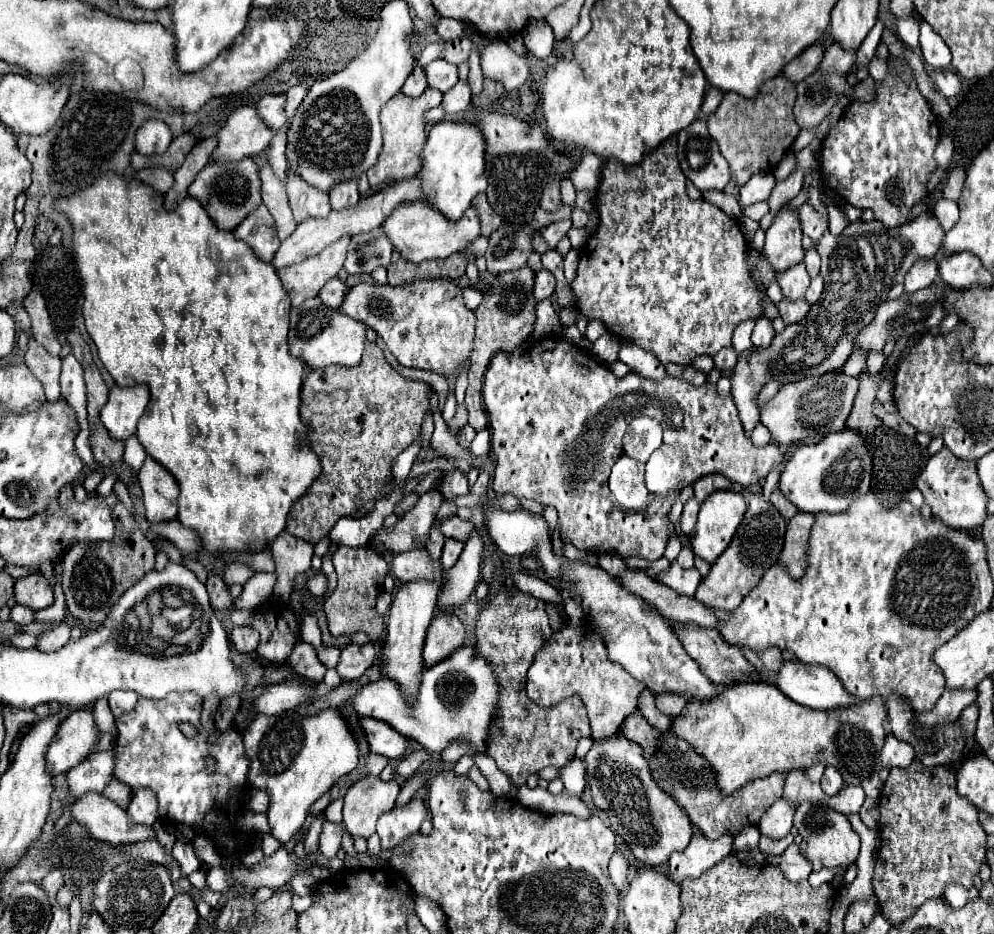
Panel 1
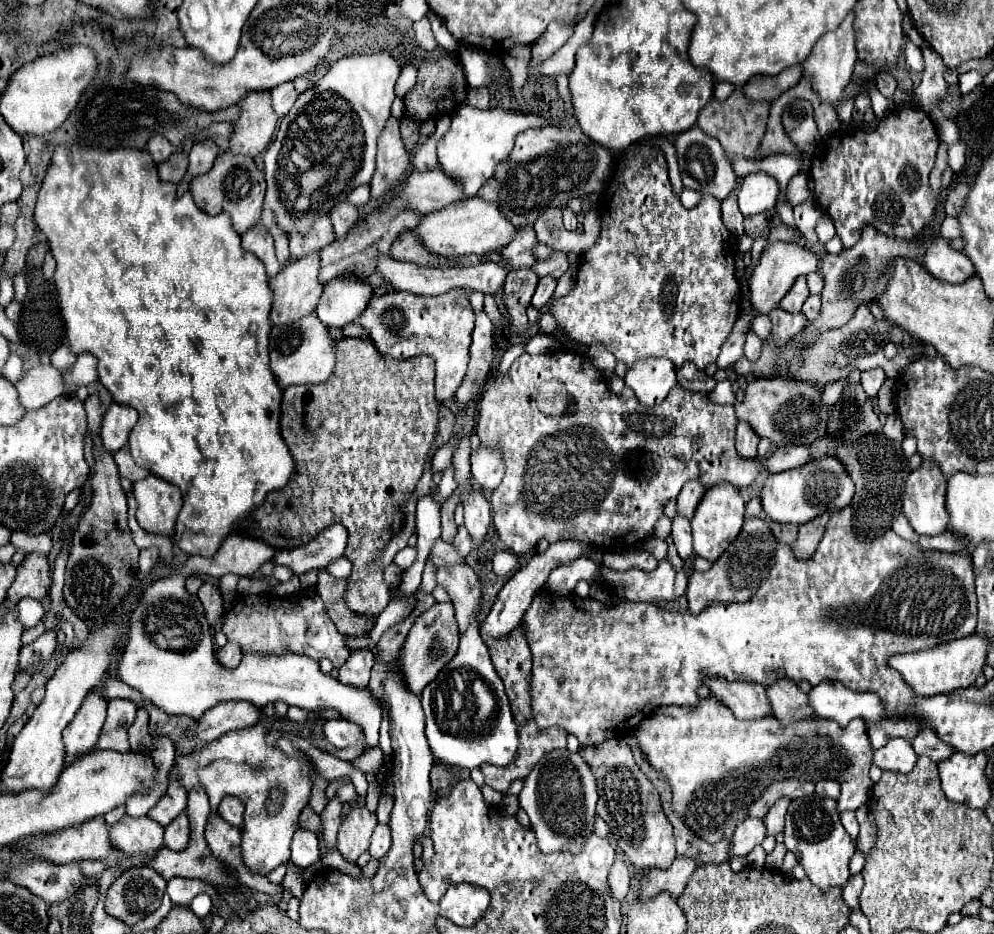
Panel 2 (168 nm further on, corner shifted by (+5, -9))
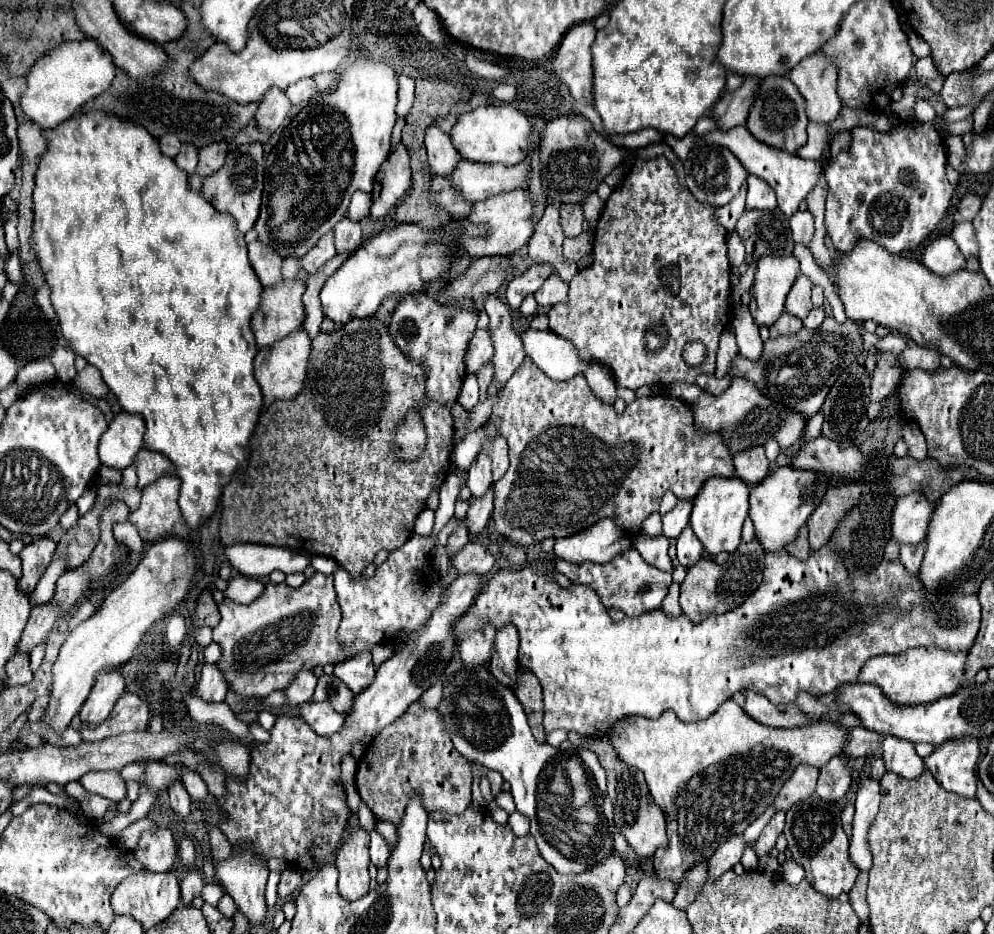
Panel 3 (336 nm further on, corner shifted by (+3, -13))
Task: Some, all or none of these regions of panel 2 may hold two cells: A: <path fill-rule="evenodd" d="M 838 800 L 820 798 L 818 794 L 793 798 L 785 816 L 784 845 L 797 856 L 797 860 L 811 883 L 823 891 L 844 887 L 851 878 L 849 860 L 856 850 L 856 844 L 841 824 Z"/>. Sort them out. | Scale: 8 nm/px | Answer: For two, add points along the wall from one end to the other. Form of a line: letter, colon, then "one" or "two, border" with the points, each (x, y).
A: one

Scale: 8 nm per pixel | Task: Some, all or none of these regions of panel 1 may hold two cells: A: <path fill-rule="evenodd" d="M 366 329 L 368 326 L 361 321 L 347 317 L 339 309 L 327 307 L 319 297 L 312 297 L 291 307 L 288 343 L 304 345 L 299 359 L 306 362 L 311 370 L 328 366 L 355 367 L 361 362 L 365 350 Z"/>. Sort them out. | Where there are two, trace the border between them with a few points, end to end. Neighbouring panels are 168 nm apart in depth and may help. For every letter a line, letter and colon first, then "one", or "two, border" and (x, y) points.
A: one

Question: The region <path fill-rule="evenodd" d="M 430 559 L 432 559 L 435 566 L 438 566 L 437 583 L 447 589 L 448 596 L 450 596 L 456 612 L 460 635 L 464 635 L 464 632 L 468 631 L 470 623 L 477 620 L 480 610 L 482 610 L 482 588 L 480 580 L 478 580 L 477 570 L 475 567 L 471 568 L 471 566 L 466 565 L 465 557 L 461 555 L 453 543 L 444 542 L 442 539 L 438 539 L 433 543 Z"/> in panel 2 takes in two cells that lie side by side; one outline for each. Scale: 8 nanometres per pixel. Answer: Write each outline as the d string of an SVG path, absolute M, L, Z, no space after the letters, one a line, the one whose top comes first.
M442 539L433 543L430 559L438 567L466 564L465 557L461 555L457 547L453 543L444 542Z
M466 564L438 567L436 579L447 589L456 612L460 635L464 635L482 610L482 588L477 570Z

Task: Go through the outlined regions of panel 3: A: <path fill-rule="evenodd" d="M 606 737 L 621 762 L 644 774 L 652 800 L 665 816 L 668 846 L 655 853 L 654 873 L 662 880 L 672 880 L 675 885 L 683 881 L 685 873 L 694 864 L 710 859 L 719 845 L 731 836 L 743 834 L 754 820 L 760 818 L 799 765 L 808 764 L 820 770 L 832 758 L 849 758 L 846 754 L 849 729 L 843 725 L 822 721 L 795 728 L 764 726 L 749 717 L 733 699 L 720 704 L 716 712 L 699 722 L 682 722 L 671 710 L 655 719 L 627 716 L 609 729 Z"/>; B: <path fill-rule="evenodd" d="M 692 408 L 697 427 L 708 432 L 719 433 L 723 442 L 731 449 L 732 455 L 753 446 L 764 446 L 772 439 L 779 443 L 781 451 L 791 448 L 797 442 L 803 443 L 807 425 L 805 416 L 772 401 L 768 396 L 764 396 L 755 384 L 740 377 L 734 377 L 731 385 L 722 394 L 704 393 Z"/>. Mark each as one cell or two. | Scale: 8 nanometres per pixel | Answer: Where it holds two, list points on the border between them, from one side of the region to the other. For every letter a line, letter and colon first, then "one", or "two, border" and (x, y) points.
A: one
B: one

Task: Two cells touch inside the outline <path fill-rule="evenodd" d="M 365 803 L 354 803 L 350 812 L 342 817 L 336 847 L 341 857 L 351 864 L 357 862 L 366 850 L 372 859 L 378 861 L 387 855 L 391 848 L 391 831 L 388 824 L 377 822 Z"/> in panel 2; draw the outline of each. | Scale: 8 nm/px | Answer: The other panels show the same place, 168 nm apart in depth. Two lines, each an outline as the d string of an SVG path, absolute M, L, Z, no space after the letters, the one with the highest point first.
M354 803L350 812L342 817L336 847L341 857L351 864L357 862L368 848L370 848L370 838L377 826L376 814L372 814L365 803Z
M377 823L370 838L370 848L368 848L372 859L380 861L383 856L387 855L391 848L391 839L389 825Z

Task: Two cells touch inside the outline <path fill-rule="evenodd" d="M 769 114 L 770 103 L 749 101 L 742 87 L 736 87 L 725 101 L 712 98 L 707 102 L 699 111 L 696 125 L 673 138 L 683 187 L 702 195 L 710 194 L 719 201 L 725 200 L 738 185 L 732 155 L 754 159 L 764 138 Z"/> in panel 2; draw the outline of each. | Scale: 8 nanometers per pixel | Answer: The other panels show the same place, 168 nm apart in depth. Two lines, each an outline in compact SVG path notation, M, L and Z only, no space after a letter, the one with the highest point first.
M736 87L725 101L712 98L699 111L696 126L699 126L706 135L717 138L723 145L728 157L740 155L746 159L754 159L755 151L761 145L767 129L770 103L749 101L743 94L742 87Z
M693 125L686 132L676 135L673 141L683 187L696 190L702 195L710 194L719 201L725 200L738 185L738 177L733 172L731 158L727 156L717 138L706 135L699 126Z

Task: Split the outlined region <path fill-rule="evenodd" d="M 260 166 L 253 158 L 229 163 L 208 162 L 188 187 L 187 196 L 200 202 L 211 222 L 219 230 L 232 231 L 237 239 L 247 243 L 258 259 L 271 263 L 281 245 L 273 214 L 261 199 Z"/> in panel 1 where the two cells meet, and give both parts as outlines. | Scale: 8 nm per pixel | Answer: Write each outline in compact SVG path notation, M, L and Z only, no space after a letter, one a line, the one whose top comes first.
M253 158L219 164L208 162L188 187L187 196L200 202L215 227L232 231L262 202L259 168Z
M260 202L254 211L232 230L232 233L237 239L247 243L256 257L265 263L272 262L274 254L281 245L273 214L264 202Z

